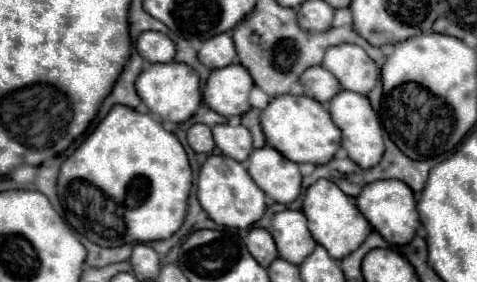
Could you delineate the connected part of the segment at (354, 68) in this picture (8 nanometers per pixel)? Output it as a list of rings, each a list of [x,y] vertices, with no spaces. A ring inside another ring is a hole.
[[[340,44],[326,50],[322,66],[338,76],[344,90],[368,94],[380,78],[376,62],[356,44]]]

